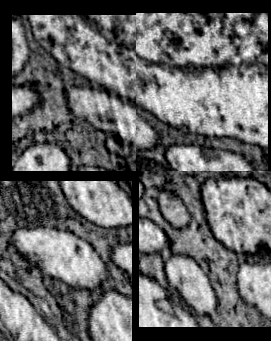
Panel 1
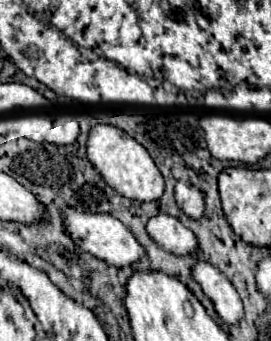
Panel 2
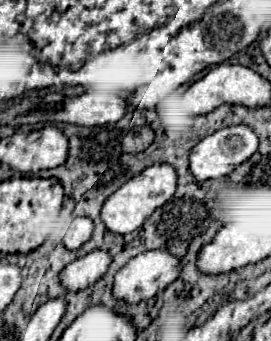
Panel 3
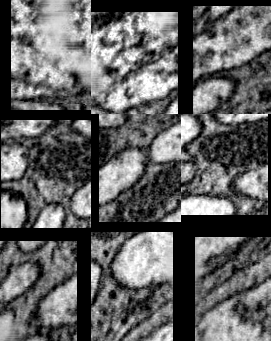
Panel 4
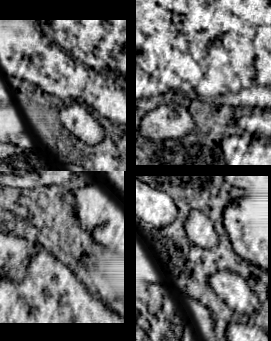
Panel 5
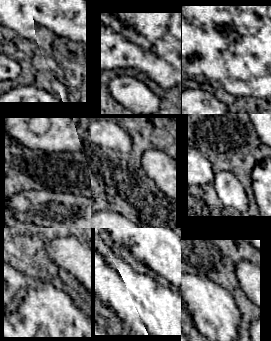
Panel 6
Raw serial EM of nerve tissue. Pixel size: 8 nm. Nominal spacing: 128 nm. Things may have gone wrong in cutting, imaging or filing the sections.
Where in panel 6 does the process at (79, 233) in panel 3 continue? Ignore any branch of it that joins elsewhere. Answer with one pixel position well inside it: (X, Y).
(231, 192)

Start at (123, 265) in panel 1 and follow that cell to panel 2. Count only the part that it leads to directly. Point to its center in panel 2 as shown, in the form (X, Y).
(170, 232)

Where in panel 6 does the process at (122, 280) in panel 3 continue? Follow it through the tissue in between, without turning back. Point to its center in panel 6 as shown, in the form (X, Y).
(213, 309)

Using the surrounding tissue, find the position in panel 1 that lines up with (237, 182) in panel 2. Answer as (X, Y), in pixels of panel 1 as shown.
(229, 191)

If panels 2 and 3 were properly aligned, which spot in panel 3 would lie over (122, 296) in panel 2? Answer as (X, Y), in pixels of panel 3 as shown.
(155, 329)

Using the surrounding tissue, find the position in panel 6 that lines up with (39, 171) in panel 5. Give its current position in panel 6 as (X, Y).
(39, 216)

